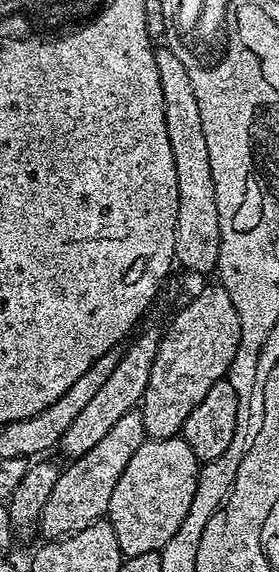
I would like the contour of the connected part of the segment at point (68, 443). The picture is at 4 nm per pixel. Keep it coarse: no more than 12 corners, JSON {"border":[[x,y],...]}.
{"border":[[152,325],[66,427],[58,449],[86,455],[143,402],[162,336]]}

